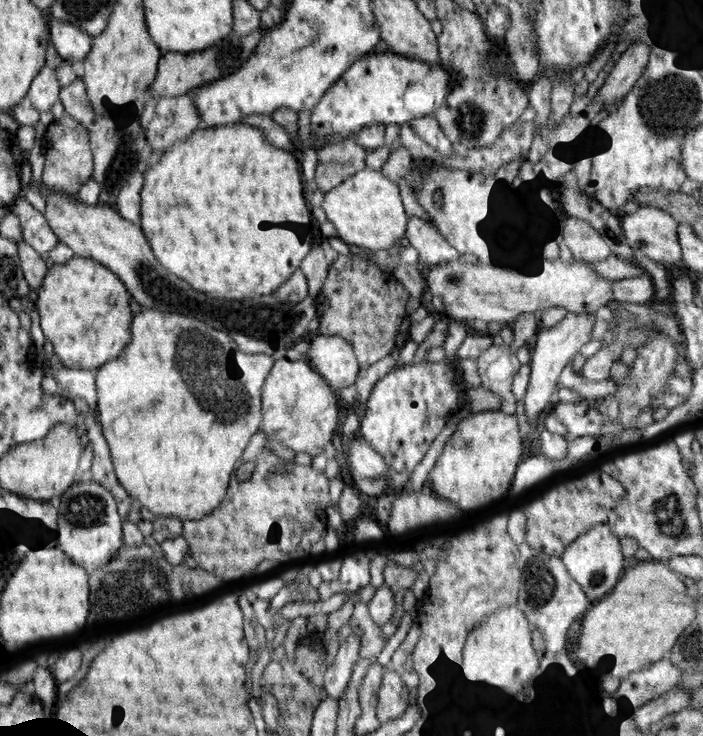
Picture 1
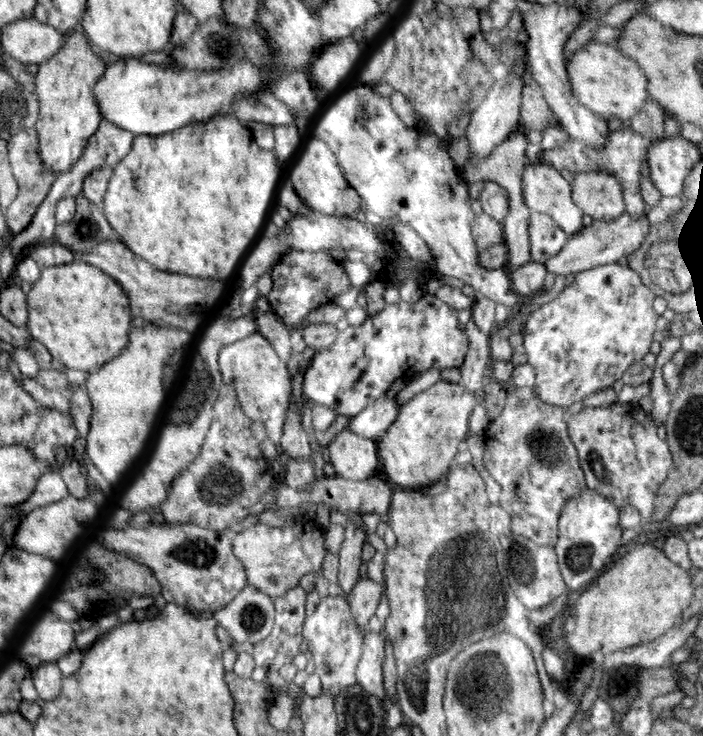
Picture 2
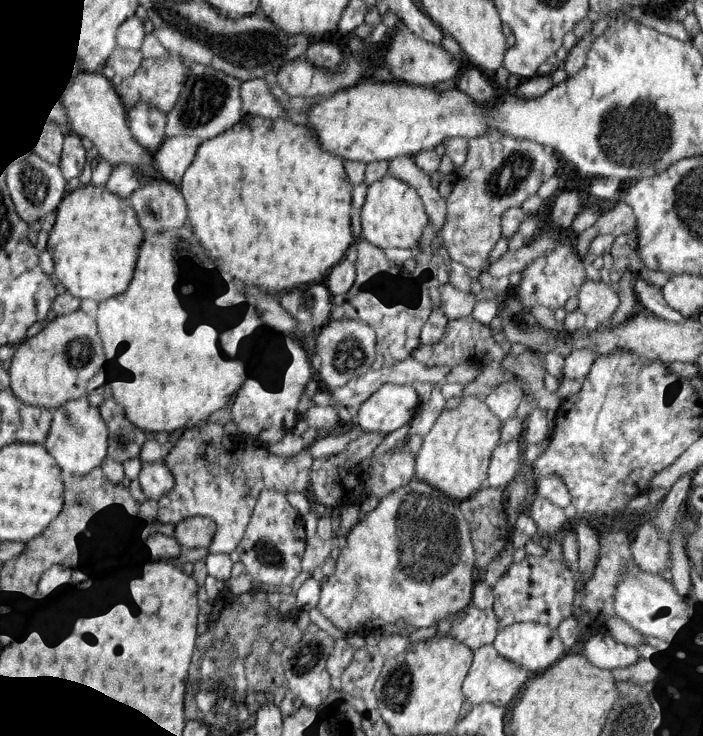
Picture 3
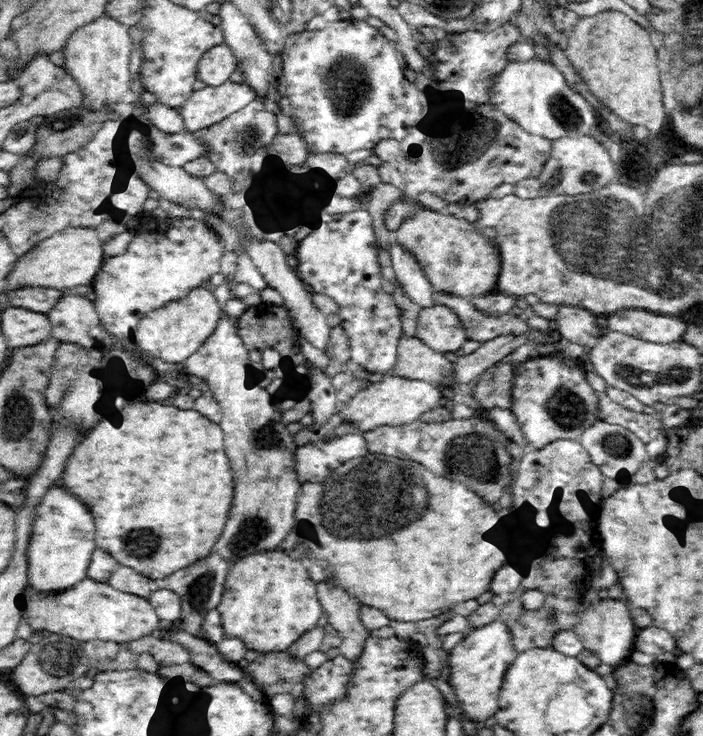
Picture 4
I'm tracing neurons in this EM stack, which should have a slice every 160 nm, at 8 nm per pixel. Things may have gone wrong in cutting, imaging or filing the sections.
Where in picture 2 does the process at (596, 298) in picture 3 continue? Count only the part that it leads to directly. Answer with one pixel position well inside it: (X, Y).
(546, 190)

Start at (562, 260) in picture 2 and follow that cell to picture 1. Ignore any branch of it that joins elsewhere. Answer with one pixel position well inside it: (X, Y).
(553, 348)

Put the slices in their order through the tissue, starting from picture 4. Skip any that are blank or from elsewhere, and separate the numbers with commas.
4, 2, 1, 3

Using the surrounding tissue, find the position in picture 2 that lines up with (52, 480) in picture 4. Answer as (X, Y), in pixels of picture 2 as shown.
(192, 84)

